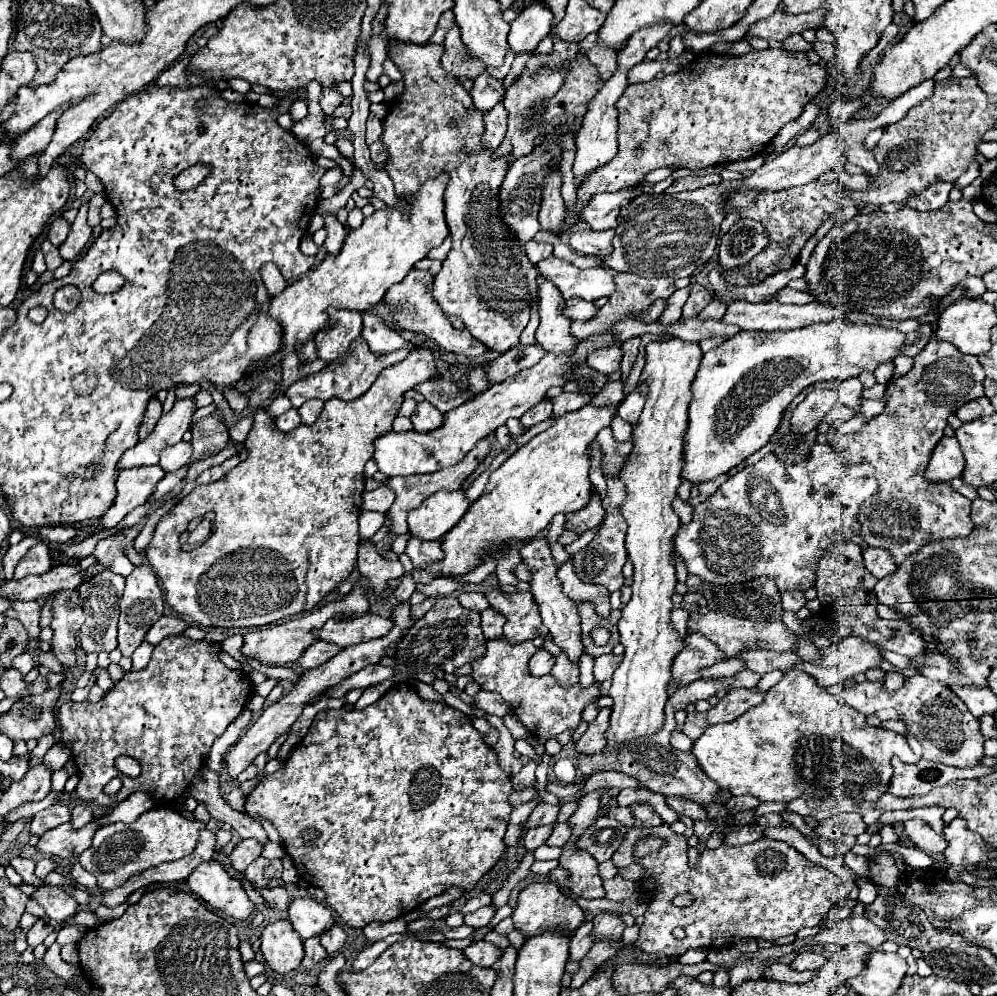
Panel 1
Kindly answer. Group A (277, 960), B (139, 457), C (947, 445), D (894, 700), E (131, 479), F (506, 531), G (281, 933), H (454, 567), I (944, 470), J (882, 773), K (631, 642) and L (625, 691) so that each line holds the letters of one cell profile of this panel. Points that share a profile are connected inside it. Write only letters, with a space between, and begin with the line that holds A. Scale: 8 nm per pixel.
A G
B
C I
D
E
F H
J
K L

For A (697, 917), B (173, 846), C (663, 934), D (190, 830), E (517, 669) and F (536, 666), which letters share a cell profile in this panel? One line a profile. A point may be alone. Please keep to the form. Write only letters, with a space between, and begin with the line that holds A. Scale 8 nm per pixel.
A C
B D
E
F

